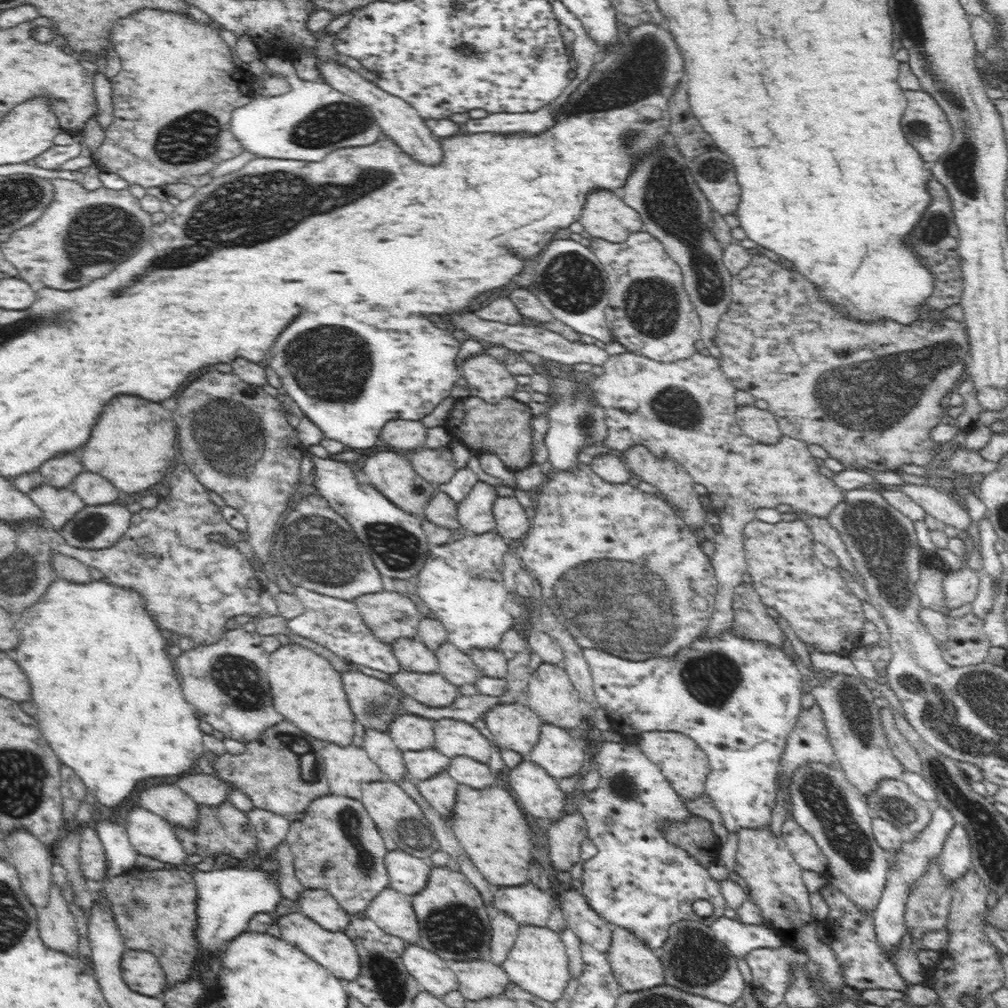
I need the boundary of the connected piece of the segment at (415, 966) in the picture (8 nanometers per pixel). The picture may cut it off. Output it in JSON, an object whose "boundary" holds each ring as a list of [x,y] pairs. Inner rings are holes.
{"boundary":[[[405,943],[401,959],[421,990],[440,998],[450,991],[458,990],[457,977],[449,968],[447,960],[422,945]]]}

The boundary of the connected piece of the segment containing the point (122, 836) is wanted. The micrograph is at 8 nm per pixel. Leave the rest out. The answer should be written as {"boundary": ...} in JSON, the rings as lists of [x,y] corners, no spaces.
{"boundary":[[[92,820],[91,828],[98,832],[98,839],[104,844],[106,861],[108,861],[106,879],[124,875],[134,868],[139,852],[129,842],[124,826],[116,826],[112,822],[104,821],[96,824]]]}

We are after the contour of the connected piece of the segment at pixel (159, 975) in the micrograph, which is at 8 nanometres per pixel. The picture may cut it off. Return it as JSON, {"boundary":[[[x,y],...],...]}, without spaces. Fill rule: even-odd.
{"boundary":[[[126,949],[121,961],[122,978],[134,992],[159,997],[167,988],[166,976],[156,955],[140,950]]]}

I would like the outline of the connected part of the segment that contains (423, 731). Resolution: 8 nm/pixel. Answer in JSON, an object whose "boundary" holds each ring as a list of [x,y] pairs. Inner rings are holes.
{"boundary":[[[409,713],[394,717],[387,733],[401,751],[432,749],[435,740],[433,720]]]}

